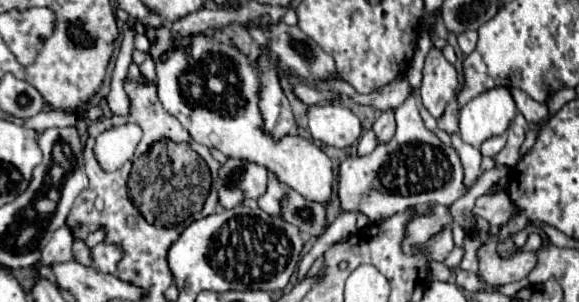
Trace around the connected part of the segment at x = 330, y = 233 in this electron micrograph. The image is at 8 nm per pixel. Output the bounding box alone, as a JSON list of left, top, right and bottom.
[297,212,357,280]

